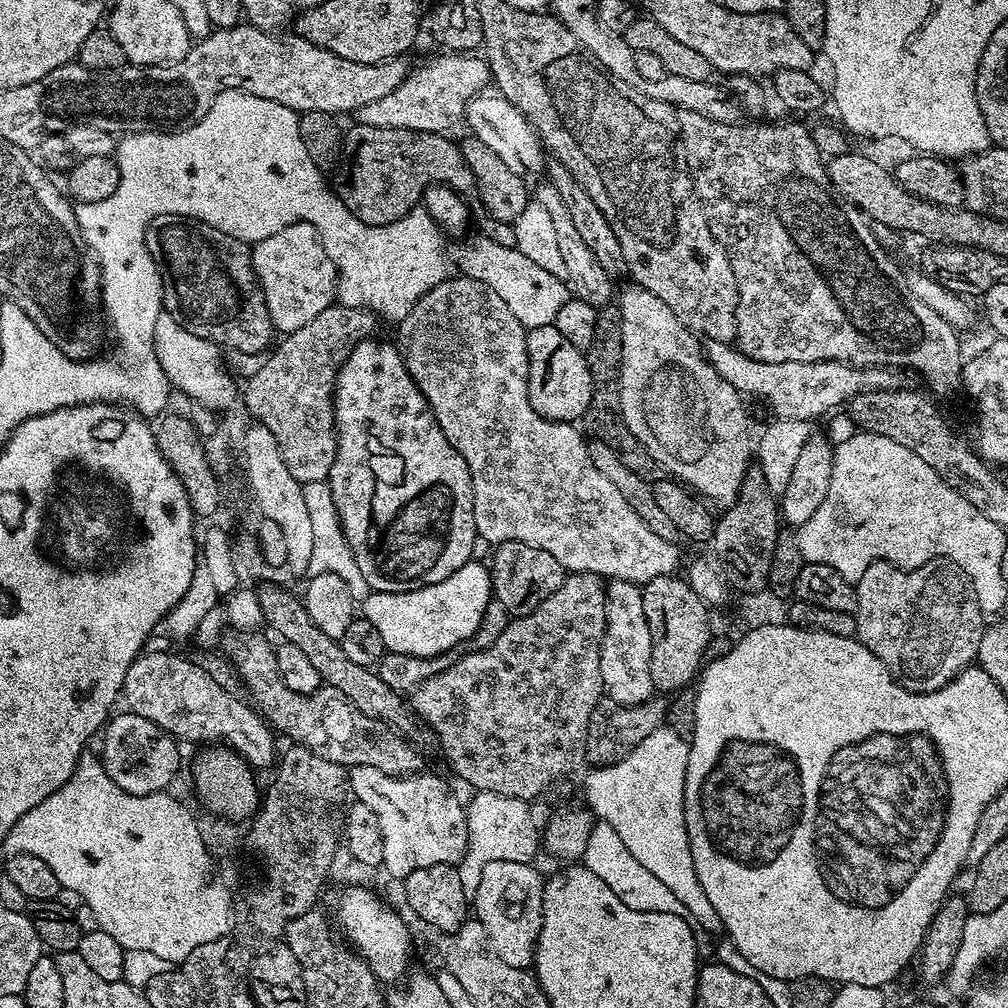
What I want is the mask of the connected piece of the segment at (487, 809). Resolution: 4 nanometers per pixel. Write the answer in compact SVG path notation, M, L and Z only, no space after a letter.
M476 792L473 797L466 804L468 845L458 865L462 890L470 898L475 897L478 882L482 882L482 870L486 870L490 862L530 864L542 852L542 832L538 824L536 828L536 820L532 817L533 805L529 801L506 798L506 794L493 792Z

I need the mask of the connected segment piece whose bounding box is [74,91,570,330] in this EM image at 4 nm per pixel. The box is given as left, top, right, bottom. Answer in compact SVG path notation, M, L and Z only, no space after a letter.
M223 92L216 96L216 99L212 101L212 105L208 107L208 113L197 124L189 124L188 127L181 128L175 132L129 132L121 135L115 141L114 159L120 167L120 181L118 182L117 189L114 190L114 194L110 194L110 198L102 198L102 202L76 204L74 208L77 224L80 227L81 238L94 253L98 261L112 260L112 264L148 264L148 260L144 260L144 252L148 249L144 245L144 232L147 230L149 222L159 216L182 216L215 224L225 230L230 229L230 235L233 238L242 240L249 246L254 246L260 240L270 238L270 234L274 234L291 224L309 224L316 228L316 233L320 235L320 241L326 250L326 254L334 262L338 273L339 287L341 289L348 288L347 307L364 308L367 312L373 313L377 317L383 318L385 316L386 319L393 320L393 322L404 320L406 314L410 314L412 307L431 288L438 286L443 280L451 280L457 273L474 278L478 282L486 282L486 286L490 286L490 290L494 290L494 294L498 294L498 298L502 298L502 302L506 302L506 306L514 313L514 318L518 318L518 322L525 330L541 328L547 324L555 324L558 310L562 310L562 306L566 306L566 302L570 299L570 289L565 281L554 278L554 274L549 274L547 270L542 270L542 266L530 262L530 258L526 258L526 254L522 254L516 248L498 246L498 242L494 242L486 234L479 234L480 236L466 241L465 244L454 245L451 252L448 249L447 242L444 241L446 236L440 225L434 222L432 215L422 206L411 208L405 216L389 224L378 224L375 222L367 224L359 220L342 203L340 197L330 187L330 184L324 181L324 176L320 173L323 172L321 165L315 164L310 158L310 154L306 154L306 146L302 146L302 138L300 137L300 116L298 113L292 108L287 108L278 102L274 102L270 98L258 98L254 94L246 94L245 92Z

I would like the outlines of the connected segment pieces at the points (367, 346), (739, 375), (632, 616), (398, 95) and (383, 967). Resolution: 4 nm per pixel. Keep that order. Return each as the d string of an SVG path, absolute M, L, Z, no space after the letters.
M376 339L359 340L348 351L347 358L336 371L336 391L332 394L332 409L336 419L336 453L326 482L330 486L330 494L334 496L334 506L338 512L346 542L354 554L354 562L358 562L358 570L362 570L363 583L369 584L372 592L405 592L422 586L430 586L434 582L442 582L442 578L450 578L454 570L458 570L463 564L473 559L472 551L475 550L476 544L478 545L474 526L474 486L470 478L470 470L462 454L458 454L458 450L450 446L446 434L442 434L426 398L418 390L414 378L404 364L399 347L395 343L387 344L384 340Z
M704 340L702 351L734 390L738 390L741 396L756 400L765 400L771 414L778 420L810 420L819 421L819 416L827 414L831 408L836 408L839 404L847 405L855 396L862 392L881 392L890 390L891 392L903 389L905 373L896 366L881 366L879 368L857 368L854 364L843 364L837 360L827 360L826 362L758 362L754 358L746 358L746 354L739 352L731 343L722 340Z
M608 580L604 594L606 630L600 647L600 681L604 683L607 699L619 704L641 704L653 699L654 689L650 678L650 626L646 622L646 610L642 610L642 588L625 580Z
M448 52L428 60L409 71L408 77L386 98L362 106L354 114L355 123L366 126L382 126L394 130L418 130L419 132L447 133L456 123L464 120L468 100L480 95L489 87L492 72L488 62L480 54Z
M348 888L341 894L340 901L336 904L336 920L338 928L338 923L340 923L339 931L343 939L368 963L368 969L375 974L377 981L396 980L392 982L400 982L405 979L409 971L408 959L412 956L412 936L408 933L403 918L394 909L387 908L368 888Z

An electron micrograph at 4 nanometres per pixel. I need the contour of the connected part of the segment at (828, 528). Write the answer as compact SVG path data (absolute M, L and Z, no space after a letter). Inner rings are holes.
M863 430L857 433L857 436L848 436L841 444L835 445L830 490L826 490L826 498L822 498L822 506L814 510L810 522L795 533L798 550L805 562L829 564L838 570L838 574L842 574L842 578L855 582L866 574L866 566L875 560L885 560L906 569L917 568L931 560L949 560L966 573L985 614L998 611L1004 604L1006 592L1000 577L1006 533L994 526L986 514L974 510L974 506L958 495L948 481L941 480L938 473L930 470L918 454L906 450L906 446L894 442L894 438Z

